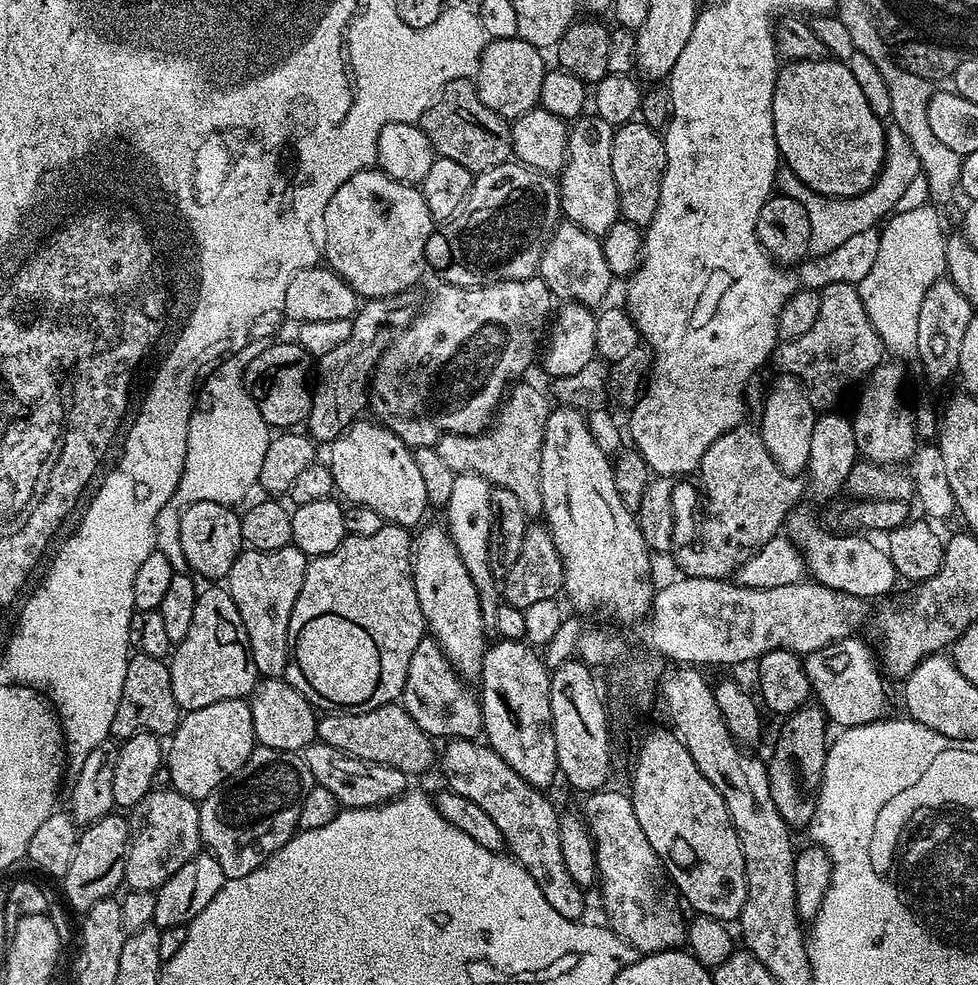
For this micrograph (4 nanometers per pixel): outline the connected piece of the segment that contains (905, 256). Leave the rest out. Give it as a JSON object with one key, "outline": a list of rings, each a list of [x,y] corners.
{"outline":[[[925,206],[913,213],[904,224],[892,224],[880,235],[878,255],[870,270],[858,285],[863,306],[871,324],[878,330],[885,351],[893,357],[904,358],[913,352],[920,342],[921,328],[918,313],[926,290],[941,279],[945,266],[945,242],[947,240],[937,209]]]}

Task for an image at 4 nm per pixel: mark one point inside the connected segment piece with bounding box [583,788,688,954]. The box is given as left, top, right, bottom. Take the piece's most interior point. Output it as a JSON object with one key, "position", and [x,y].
{"position":[637,909]}

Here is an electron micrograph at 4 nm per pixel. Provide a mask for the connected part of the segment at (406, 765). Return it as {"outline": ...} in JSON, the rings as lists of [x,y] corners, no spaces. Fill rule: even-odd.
{"outline":[[[400,702],[363,710],[329,711],[317,719],[316,735],[319,743],[334,746],[347,756],[394,766],[394,770],[402,770],[402,774],[409,778],[422,775],[431,766],[432,759],[438,756],[437,749],[436,752],[432,749],[433,737],[421,730]]]}

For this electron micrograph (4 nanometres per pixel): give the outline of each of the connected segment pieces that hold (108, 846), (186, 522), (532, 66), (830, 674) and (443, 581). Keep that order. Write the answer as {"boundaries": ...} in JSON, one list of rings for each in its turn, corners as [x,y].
{"boundaries":[[[[109,814],[96,820],[93,824],[87,825],[76,837],[74,856],[70,861],[69,869],[62,877],[62,883],[64,883],[64,896],[68,899],[70,907],[77,908],[77,913],[83,914],[88,911],[90,906],[94,906],[94,902],[109,899],[115,893],[112,891],[119,884],[125,883],[124,865],[130,843],[130,824],[127,819],[123,820],[122,817],[116,815],[120,814]]],[[[202,500],[187,505],[180,514],[180,537],[188,568],[197,577],[205,576],[208,582],[223,581],[245,547],[239,515],[229,505],[218,502]]],[[[517,36],[494,41],[491,39],[480,56],[478,71],[474,77],[477,94],[482,103],[507,120],[516,119],[537,107],[542,78],[548,69],[542,56],[539,49]]],[[[828,644],[825,648],[819,648],[817,652],[807,653],[803,657],[803,662],[808,681],[812,683],[815,699],[833,725],[871,724],[873,720],[881,719],[885,715],[885,677],[873,661],[872,665],[860,656],[851,656],[840,644]]],[[[421,527],[414,536],[412,581],[422,606],[424,623],[431,639],[440,643],[444,656],[465,681],[475,681],[484,665],[486,625],[480,609],[478,590],[459,557],[447,527]]]]}

